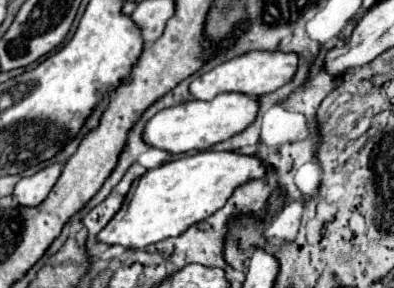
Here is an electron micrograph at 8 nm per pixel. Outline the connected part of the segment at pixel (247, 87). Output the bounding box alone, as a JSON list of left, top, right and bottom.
[190,51,298,99]

